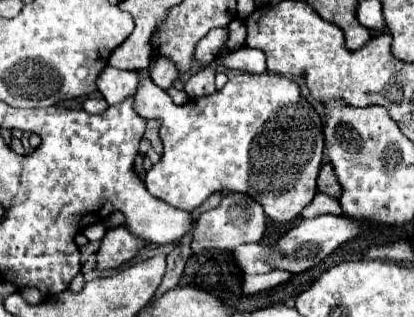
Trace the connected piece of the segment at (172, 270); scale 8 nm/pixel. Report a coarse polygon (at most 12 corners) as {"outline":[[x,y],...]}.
{"outline":[[191,232],[167,254],[167,272],[157,290],[179,286],[191,256]]}

